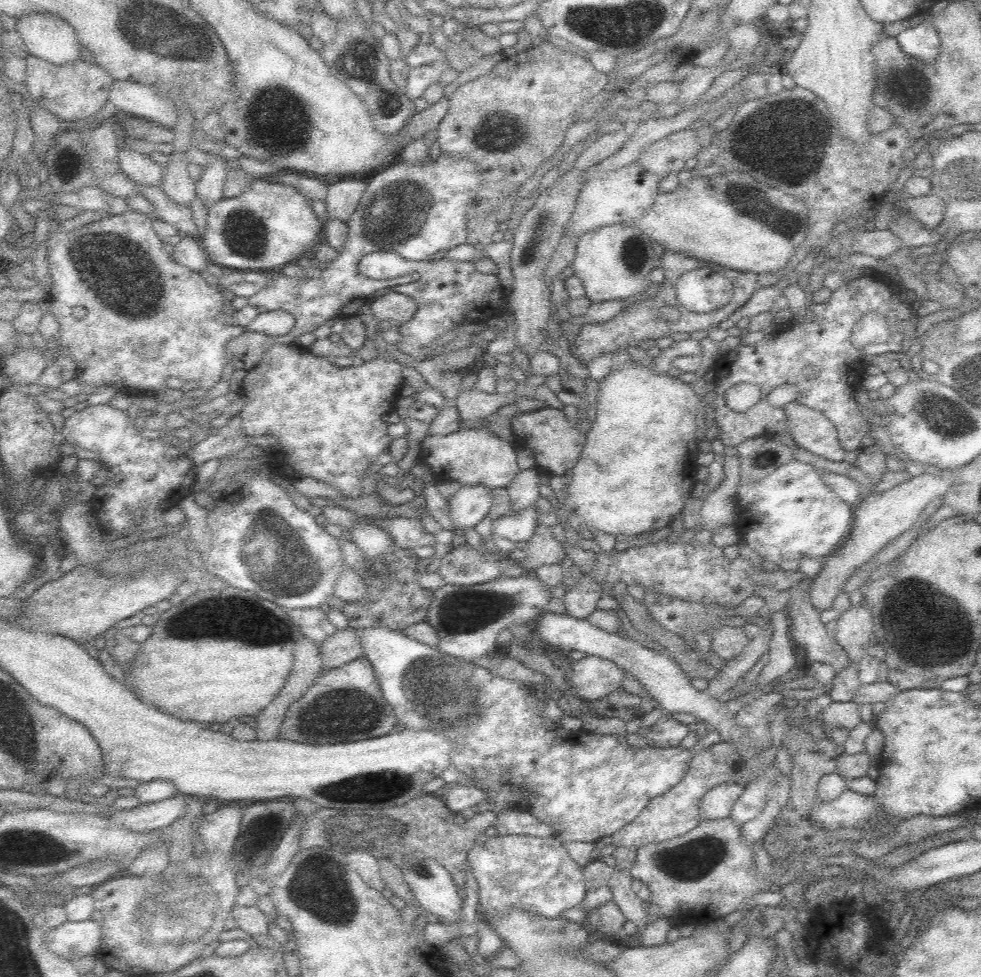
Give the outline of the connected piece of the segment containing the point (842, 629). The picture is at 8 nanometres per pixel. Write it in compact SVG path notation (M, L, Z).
M861 602L840 613L834 637L851 662L858 662L872 645L868 636L873 631L872 611Z

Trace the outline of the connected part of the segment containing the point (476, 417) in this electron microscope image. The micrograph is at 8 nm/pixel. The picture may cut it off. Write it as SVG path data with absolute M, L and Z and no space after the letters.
M475 385L466 391L461 391L453 404L459 412L461 420L485 421L502 406L506 406L506 398L492 398L486 392L478 390Z

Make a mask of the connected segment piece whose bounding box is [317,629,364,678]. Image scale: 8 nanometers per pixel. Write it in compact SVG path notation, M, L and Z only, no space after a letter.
M338 630L332 636L326 637L324 642L320 642L320 664L319 676L327 670L340 668L348 664L350 660L356 660L364 655L364 647L360 643L360 637L354 630Z

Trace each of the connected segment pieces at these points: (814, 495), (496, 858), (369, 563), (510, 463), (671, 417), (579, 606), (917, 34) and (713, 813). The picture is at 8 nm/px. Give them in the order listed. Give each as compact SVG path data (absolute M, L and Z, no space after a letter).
M792 459L782 464L758 482L741 484L735 495L735 503L739 510L737 522L734 524L740 539L745 538L749 546L766 562L789 567L797 566L802 558L821 560L838 547L849 532L853 522L851 505L842 501L822 479L820 470L810 464Z
M524 834L482 837L467 854L467 870L479 886L480 913L487 919L492 914L508 908L525 908L532 910L546 918L561 916L564 910L581 907L587 892L586 883L583 882L583 869L576 864L576 859L568 855L564 842L556 836L547 838L529 836Z
M395 544L380 556L365 557L367 572L362 579L366 585L366 594L360 600L344 604L342 608L348 616L348 626L366 628L378 625L403 631L408 624L426 621L433 591L426 590L418 584L419 574L424 572L424 568L418 566L418 559L412 550L398 548Z
M483 426L460 428L444 436L434 436L428 432L421 442L418 459L430 467L436 482L456 480L462 486L481 484L488 488L502 488L507 487L521 471L514 451L512 441L498 437L488 426Z
M647 362L636 364L630 364L630 366L619 368L608 375L603 381L600 381L600 388L596 395L596 417L590 423L592 428L587 431L587 437L585 440L583 451L581 452L579 461L574 465L572 469L573 480L566 485L568 488L567 497L564 498L564 502L553 505L553 510L559 512L560 508L563 508L563 516L565 518L565 525L567 532L578 532L580 529L597 531L613 534L615 537L618 535L628 536L645 536L650 535L652 532L656 532L661 528L671 527L674 520L679 518L679 515L685 511L686 507L684 502L691 496L693 486L698 481L696 472L699 468L699 464L696 462L697 453L699 452L699 439L696 437L696 415L698 414L698 402L701 398L694 393L694 390L688 385L688 383L682 382L678 379L670 377L669 374L658 374L650 369L650 364Z
M577 575L574 586L566 590L563 597L563 603L568 615L577 619L586 619L596 610L596 603L600 600L602 585L598 581L592 579L590 575Z
M930 20L901 31L897 41L906 54L923 60L924 67L939 55L941 48L938 28Z
M734 780L710 788L699 805L700 821L721 820L730 816L734 803L740 798L743 790L744 787Z

